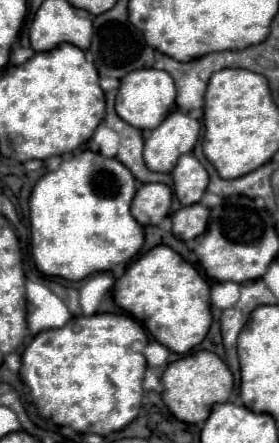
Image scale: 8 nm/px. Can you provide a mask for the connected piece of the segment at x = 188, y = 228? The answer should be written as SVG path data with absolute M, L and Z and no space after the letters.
M201 203L181 207L177 213L171 215L173 235L181 241L191 241L207 229L207 219L209 219L209 209Z

